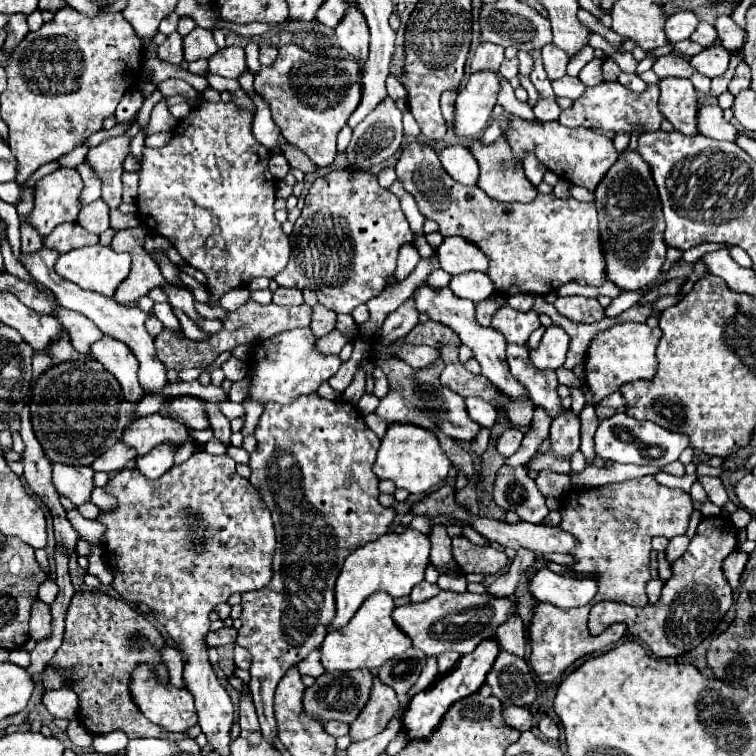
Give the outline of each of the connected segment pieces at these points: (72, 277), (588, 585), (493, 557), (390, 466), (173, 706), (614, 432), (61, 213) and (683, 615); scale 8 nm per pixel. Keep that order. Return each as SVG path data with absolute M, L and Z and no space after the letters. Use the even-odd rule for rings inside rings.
M103 245L73 249L69 253L59 255L59 259L55 263L55 271L63 279L79 285L81 289L95 291L95 293L101 293L101 295L107 295L107 297L113 297L117 285L129 275L129 269L131 269L129 253L117 253L111 247L103 247Z
M541 569L529 583L529 591L537 601L551 603L561 609L583 607L597 593L595 579L569 579L551 569Z
M453 537L453 557L463 573L495 575L509 565L509 557L493 547L477 547L465 537Z
M389 425L385 437L381 439L373 473L379 479L393 481L399 489L409 493L425 493L447 477L449 465L449 457L441 449L437 437L427 429L417 429L417 425Z
M141 665L141 667L137 667L137 671L133 671L131 693L133 693L141 713L149 721L161 725L167 731L187 731L189 727L193 727L197 723L195 705L193 705L193 697L189 697L189 691L187 689L177 689L177 687L171 687L171 685L159 685L155 681L153 671L147 665Z
M625 413L603 419L595 431L595 453L615 463L661 467L661 465L677 461L685 447L689 447L689 435L667 431L655 425L653 421L637 421Z
M55 169L35 183L35 207L27 221L41 235L49 235L59 223L75 221L79 213L77 197L81 193L77 169Z
M705 517L695 537L691 539L687 551L673 563L671 579L665 581L661 597L655 605L647 603L645 607L631 607L625 603L603 601L591 609L589 631L593 635L601 633L609 623L621 621L627 625L627 631L639 637L655 657L677 657L685 651L695 649L705 641L713 629L721 623L727 609L733 603L731 587L721 571L723 559L735 549L735 527L723 517Z

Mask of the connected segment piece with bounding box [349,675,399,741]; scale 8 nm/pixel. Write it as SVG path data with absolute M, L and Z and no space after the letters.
M375 675L369 701L365 703L359 717L351 723L351 731L349 731L351 739L363 741L367 737L377 735L389 723L389 717L393 717L393 713L397 711L397 705L399 705L399 699L393 693L393 689L381 683L381 679Z

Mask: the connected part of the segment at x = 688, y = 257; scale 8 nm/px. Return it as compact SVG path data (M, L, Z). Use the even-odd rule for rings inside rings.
M702 243L685 251L682 259L683 261L687 261L688 263L695 263L706 253L713 252L724 246L725 245L723 244L717 243Z

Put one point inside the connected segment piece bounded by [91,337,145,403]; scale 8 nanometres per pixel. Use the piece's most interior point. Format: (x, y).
(116, 357)

